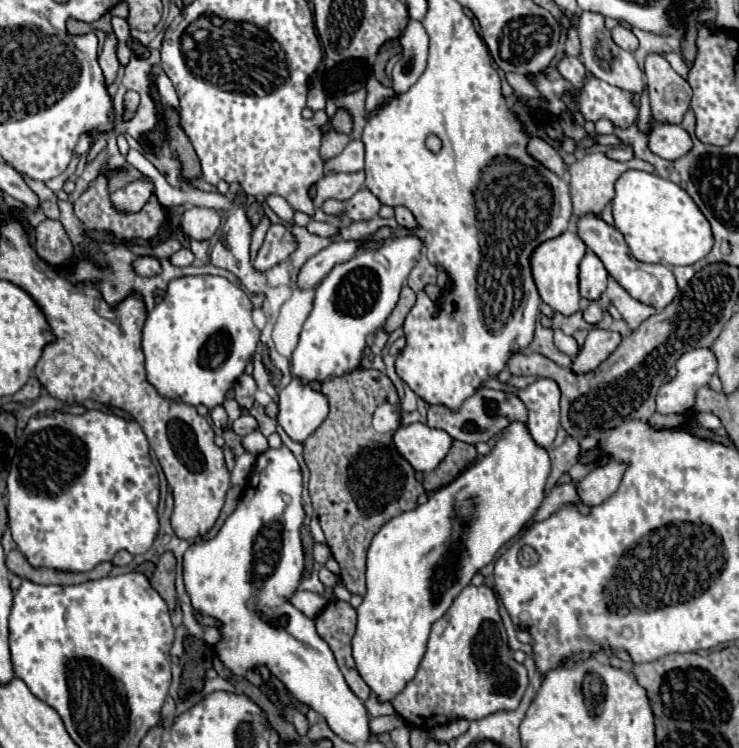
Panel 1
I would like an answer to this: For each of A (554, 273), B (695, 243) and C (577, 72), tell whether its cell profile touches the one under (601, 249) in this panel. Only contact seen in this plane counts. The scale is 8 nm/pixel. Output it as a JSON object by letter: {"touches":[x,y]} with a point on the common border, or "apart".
{"A":{"touches":[581,239]},"B":{"touches":[632,254]},"C":"apart"}

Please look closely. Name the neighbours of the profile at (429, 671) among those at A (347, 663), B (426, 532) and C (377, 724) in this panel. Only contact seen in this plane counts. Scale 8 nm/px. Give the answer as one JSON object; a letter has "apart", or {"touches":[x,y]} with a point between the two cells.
{"A":"apart","B":{"touches":[427,640]},"C":{"touches":[400,717]}}

